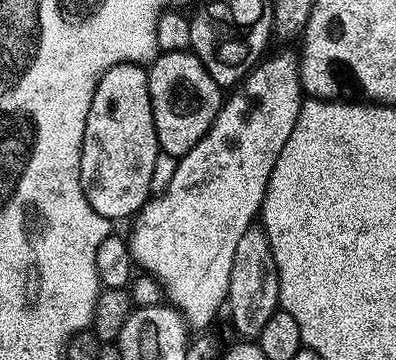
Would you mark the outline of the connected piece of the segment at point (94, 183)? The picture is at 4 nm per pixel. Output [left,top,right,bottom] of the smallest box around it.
[80,61,160,219]

